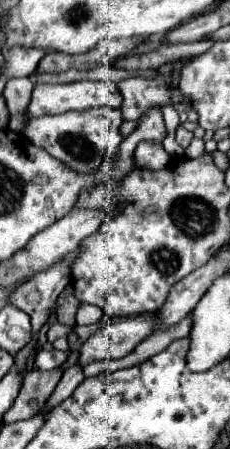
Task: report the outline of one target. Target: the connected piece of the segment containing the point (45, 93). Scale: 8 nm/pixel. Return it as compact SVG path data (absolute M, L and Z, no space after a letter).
M73 81L73 83L39 83L33 87L27 117L55 115L63 111L83 111L91 107L119 107L121 95L115 83L107 81Z

